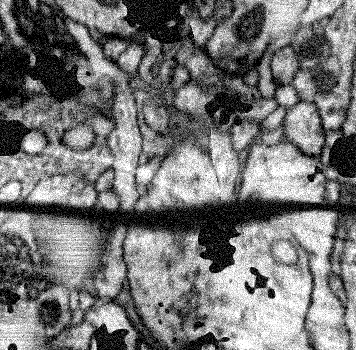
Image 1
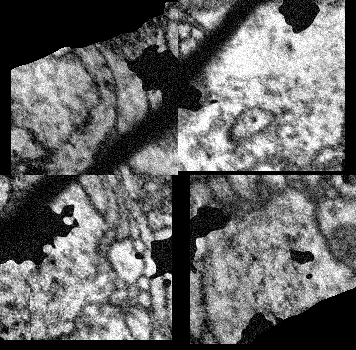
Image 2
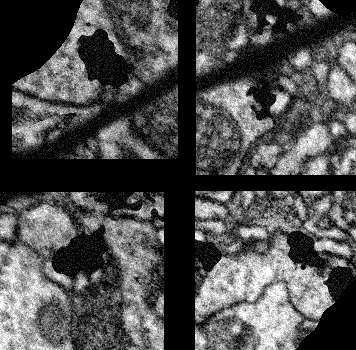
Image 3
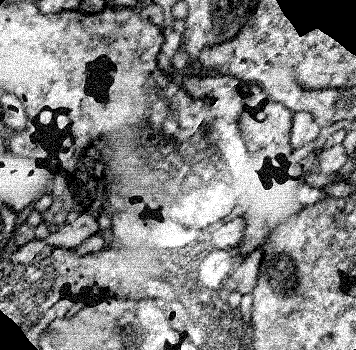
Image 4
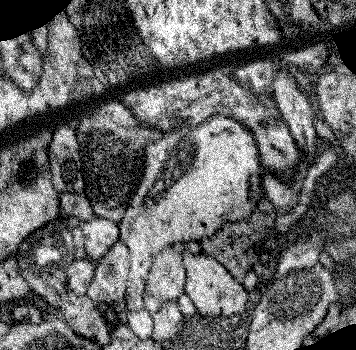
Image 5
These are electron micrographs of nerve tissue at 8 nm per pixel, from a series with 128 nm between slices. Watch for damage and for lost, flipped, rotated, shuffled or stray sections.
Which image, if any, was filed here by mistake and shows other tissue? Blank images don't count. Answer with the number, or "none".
1

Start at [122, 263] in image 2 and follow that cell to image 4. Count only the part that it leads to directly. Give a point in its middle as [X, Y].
[330, 160]

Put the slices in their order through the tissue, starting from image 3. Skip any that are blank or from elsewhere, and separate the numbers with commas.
3, 4, 2, 5

